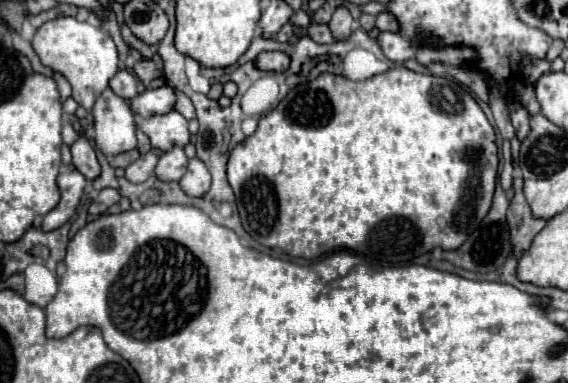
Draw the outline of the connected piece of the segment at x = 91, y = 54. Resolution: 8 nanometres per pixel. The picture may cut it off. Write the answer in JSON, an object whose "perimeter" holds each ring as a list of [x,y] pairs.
{"perimeter":[[[59,16],[51,22],[45,22],[35,32],[33,48],[45,66],[61,72],[69,80],[73,88],[73,98],[87,112],[91,112],[95,100],[109,86],[109,80],[119,72],[119,54],[109,32],[105,32],[101,26],[79,22],[77,18]]]}

